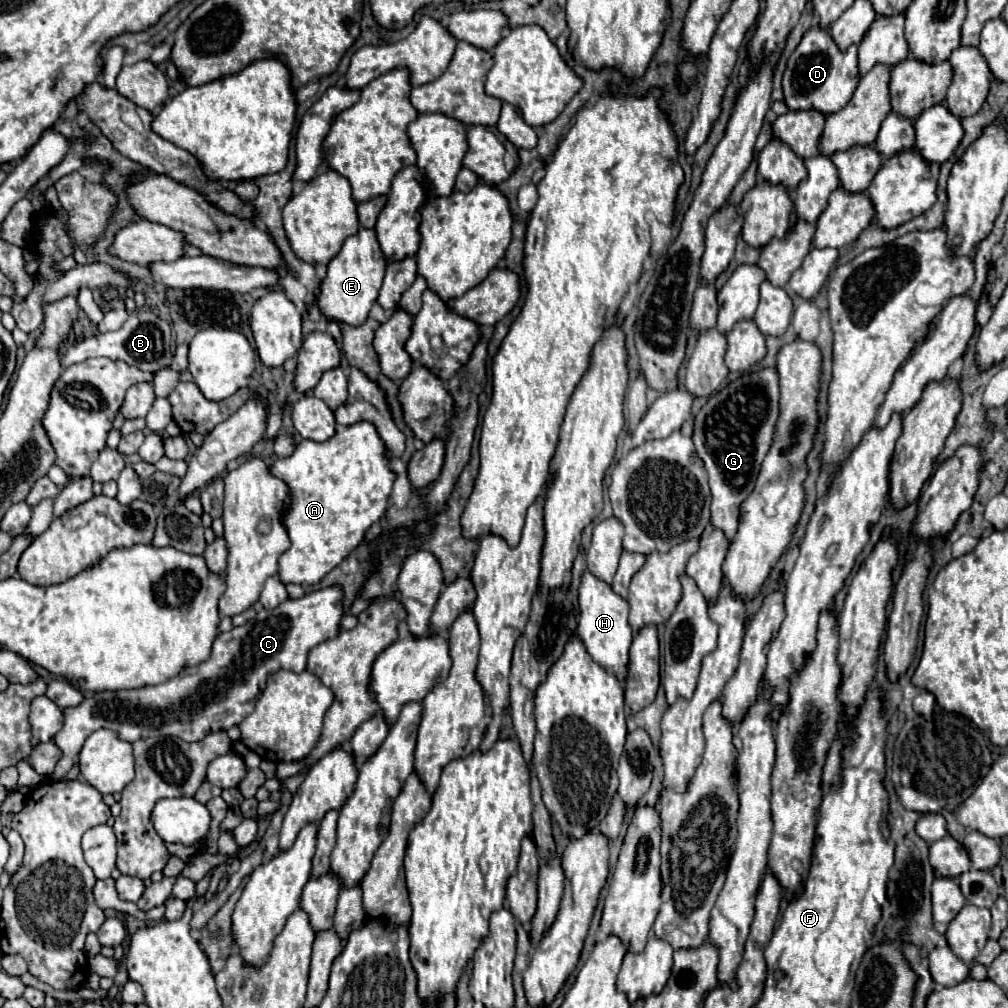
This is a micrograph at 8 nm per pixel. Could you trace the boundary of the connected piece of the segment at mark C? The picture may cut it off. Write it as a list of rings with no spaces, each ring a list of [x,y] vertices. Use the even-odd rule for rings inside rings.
[[[334,584],[328,588],[308,592],[296,600],[288,598],[286,602],[278,604],[272,610],[258,608],[258,614],[252,620],[248,620],[244,626],[232,628],[230,632],[222,632],[216,636],[216,640],[212,644],[212,654],[206,662],[188,666],[178,676],[174,676],[162,684],[156,684],[156,686],[144,686],[144,688],[136,688],[136,690],[100,692],[90,698],[84,698],[78,706],[64,708],[64,726],[54,736],[54,744],[62,750],[62,758],[58,760],[56,770],[54,770],[54,778],[60,780],[68,774],[68,770],[74,764],[74,758],[82,750],[84,740],[94,730],[100,730],[100,728],[108,728],[108,730],[116,732],[118,738],[122,738],[126,742],[136,742],[140,738],[150,738],[150,736],[160,736],[160,734],[162,736],[178,736],[186,742],[196,742],[196,740],[202,740],[204,736],[208,736],[210,732],[228,730],[228,728],[240,724],[254,710],[254,700],[266,686],[268,672],[276,672],[276,670],[302,672],[306,668],[308,652],[316,644],[320,644],[328,638],[334,638],[340,632],[340,620],[344,614],[342,600],[344,600],[342,586]]]

